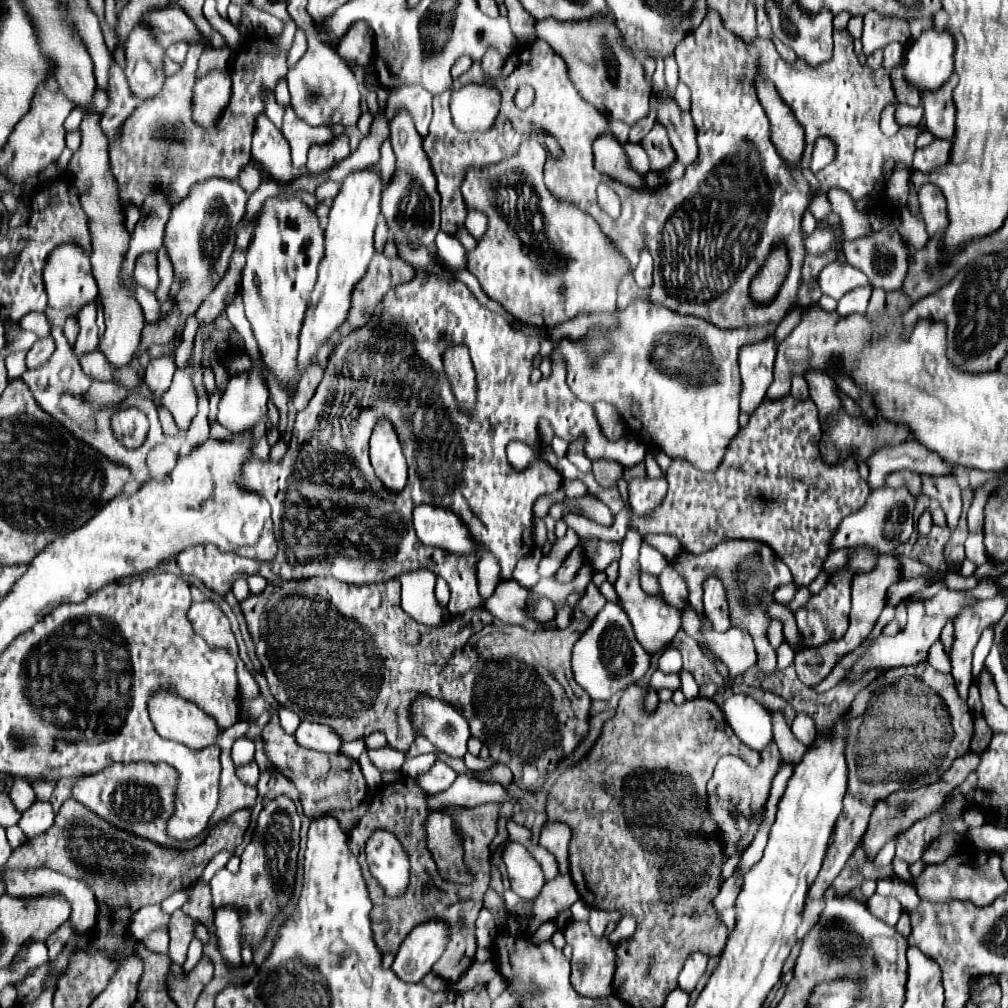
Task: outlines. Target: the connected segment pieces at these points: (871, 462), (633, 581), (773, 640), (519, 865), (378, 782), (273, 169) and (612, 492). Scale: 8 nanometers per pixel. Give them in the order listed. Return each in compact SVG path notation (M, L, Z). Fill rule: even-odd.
M910 439L896 447L878 449L868 459L868 467L870 467L868 483L872 491L882 487L892 471L910 469L922 475L952 475L952 465L948 465L938 455L934 455L934 451L918 443L918 439Z
M634 529L628 531L626 539L622 541L621 558L619 560L620 575L614 583L616 595L624 607L624 611L628 613L628 619L633 627L634 634L638 642L650 653L654 653L666 645L668 645L681 627L682 611L670 607L666 601L662 601L660 597L652 597L646 595L640 587L640 565L639 565L639 551L642 538Z
M772 621L770 623L770 627L768 627L768 641L770 641L770 645L774 647L774 649L778 649L780 647L780 643L784 641L784 635L782 635L782 623L780 621Z
M510 843L504 851L510 887L522 899L536 899L544 887L544 873L538 861L520 843Z
M366 749L362 751L360 759L358 759L360 767L362 767L362 775L366 777L366 783L368 783L368 789L374 793L378 791L378 787L382 787L382 777L380 777L380 771L374 767L374 763L370 763L370 757L366 753Z
M260 117L252 141L252 161L278 185L288 185L304 176L313 176L307 169L292 167L290 146L282 131L268 117Z
M582 475L582 481L588 485L588 489L590 489L590 493L592 493L594 497L598 497L600 501L604 501L604 503L610 507L610 511L612 511L614 515L624 507L624 501L620 499L618 487L608 487L608 489L598 487L594 475Z

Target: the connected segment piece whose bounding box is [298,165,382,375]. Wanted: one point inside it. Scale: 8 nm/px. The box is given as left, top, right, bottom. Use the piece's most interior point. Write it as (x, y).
(349, 234)

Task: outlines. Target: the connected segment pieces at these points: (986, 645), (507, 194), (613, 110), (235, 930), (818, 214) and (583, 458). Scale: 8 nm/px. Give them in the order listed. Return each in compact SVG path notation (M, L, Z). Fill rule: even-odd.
M989 627L986 628L974 649L972 659L972 681L976 681L984 669L984 661L992 647L994 640L994 632L989 632Z
M530 137L530 139L520 143L520 149L518 149L518 153L514 157L486 167L486 171L466 171L466 179L462 179L462 197L466 199L466 209L476 209L476 211L480 211L480 213L484 213L488 217L488 229L486 229L484 237L478 241L478 247L474 251L466 253L466 269L478 277L478 281L482 283L482 289L486 291L486 295L490 299L494 299L496 303L500 303L514 319L520 319L520 323L534 325L538 329L552 329L552 327L576 317L580 311L586 311L586 313L614 311L616 309L616 287L618 287L622 275L628 271L628 263L626 263L626 259L622 259L618 255L618 251L612 247L608 237L600 231L598 223L588 213L578 211L578 207L574 207L570 203L562 203L554 195L550 195L550 191L544 185L540 185L544 161L546 161L544 147L536 139Z
M542 19L536 23L536 35L544 39L568 65L570 79L578 93L602 109L612 119L624 121L626 125L634 125L650 111L650 83L644 77L644 67L634 57L632 51L618 39L616 29L604 21L558 21L558 19Z
M230 905L216 909L214 923L216 923L216 935L218 935L222 957L226 959L226 963L230 967L240 965L242 963L242 957L240 957L240 919L238 919L236 909Z
M816 195L816 197L810 201L808 209L812 211L812 215L814 215L818 221L822 221L824 217L828 217L828 213L832 211L832 209L830 209L830 203L828 203L828 199L826 199L826 195Z
M582 439L571 443L567 456L570 462L574 463L582 473L588 473L592 469L592 461L580 450L580 443L583 443Z

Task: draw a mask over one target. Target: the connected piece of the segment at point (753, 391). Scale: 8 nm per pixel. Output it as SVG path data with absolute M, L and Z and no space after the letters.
M764 339L758 345L746 345L740 351L740 375L742 375L742 391L740 391L740 409L744 413L752 413L766 397L766 391L772 383L772 367L776 357L774 339Z

